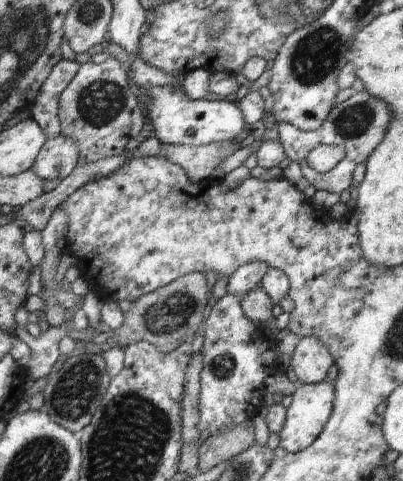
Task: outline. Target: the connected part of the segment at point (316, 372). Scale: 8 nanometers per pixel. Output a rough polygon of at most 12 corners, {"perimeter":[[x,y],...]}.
{"perimeter":[[317,339],[297,340],[289,362],[297,384],[327,380],[333,364]]}

